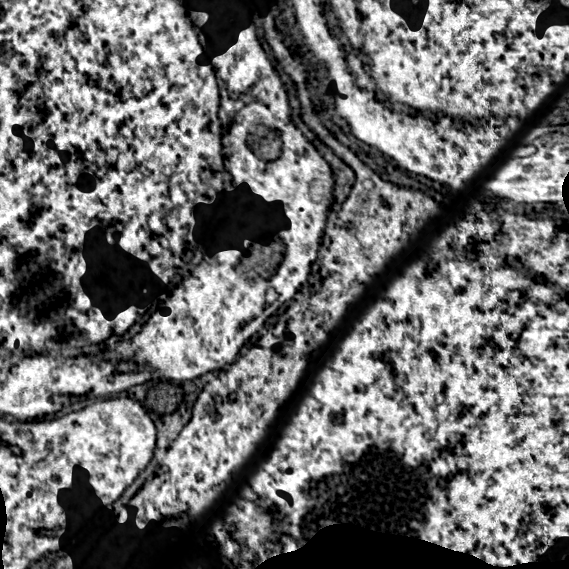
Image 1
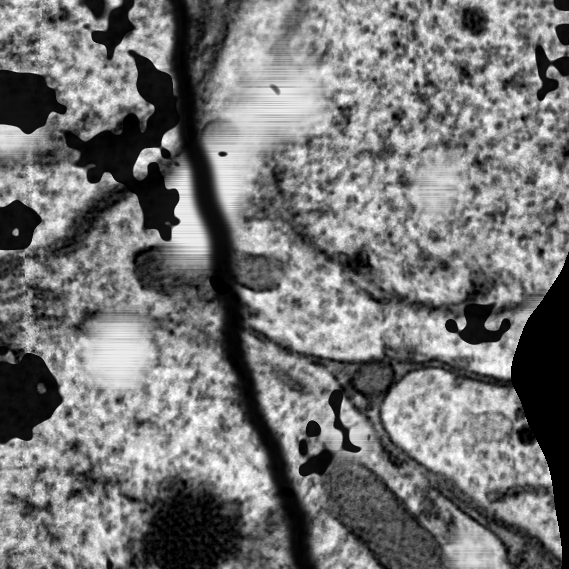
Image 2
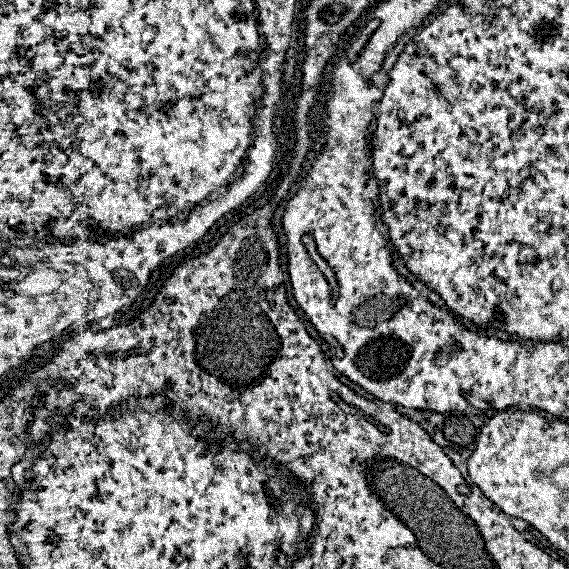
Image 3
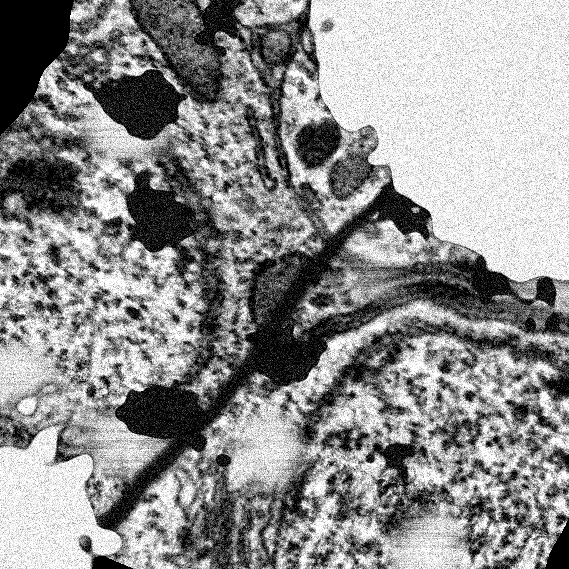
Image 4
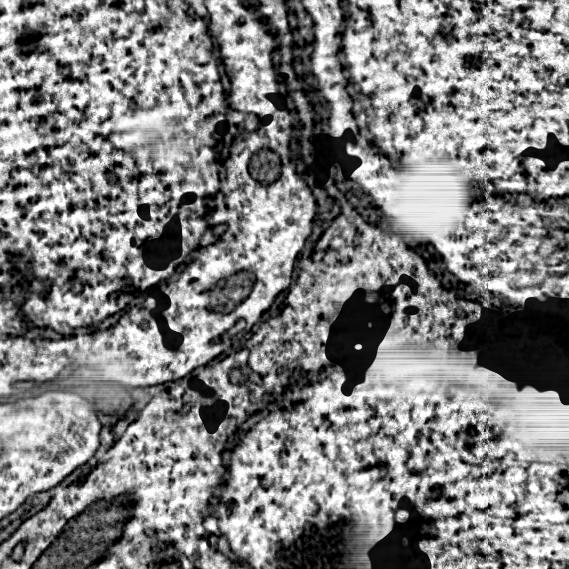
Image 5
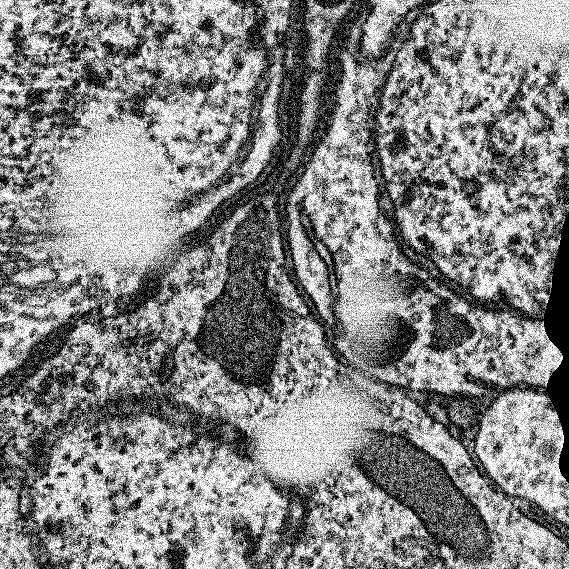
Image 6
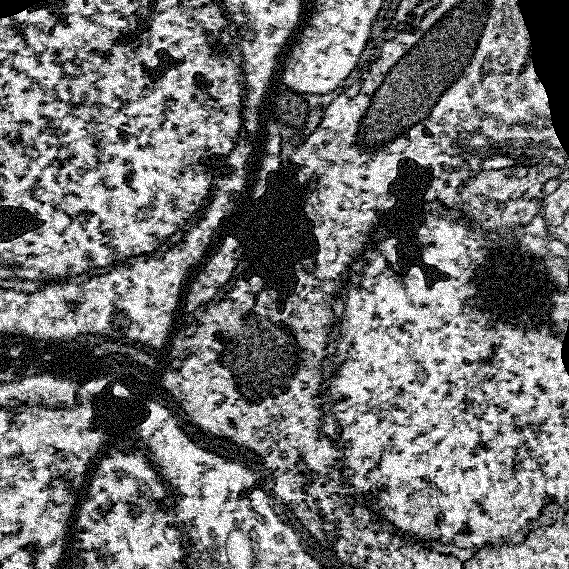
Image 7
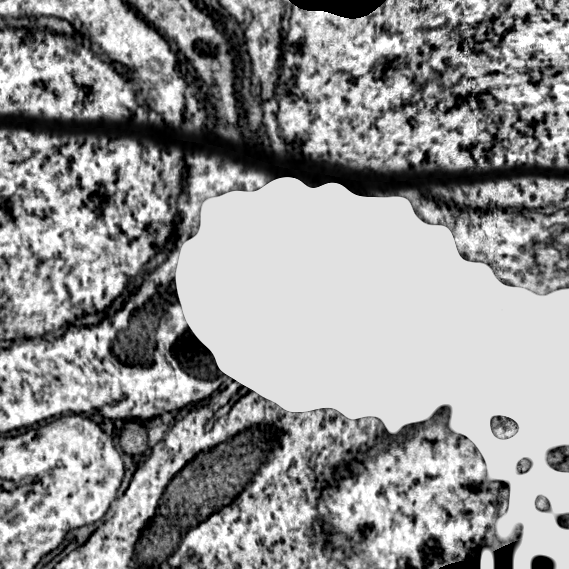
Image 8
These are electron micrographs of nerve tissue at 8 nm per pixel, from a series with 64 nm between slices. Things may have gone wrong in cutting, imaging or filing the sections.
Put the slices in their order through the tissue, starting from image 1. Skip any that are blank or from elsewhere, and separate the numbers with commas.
1, 5, 2, 7, 4, 3, 6, 8

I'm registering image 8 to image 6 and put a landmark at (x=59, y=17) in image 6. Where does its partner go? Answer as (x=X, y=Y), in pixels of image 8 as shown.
(x=487, y=26)

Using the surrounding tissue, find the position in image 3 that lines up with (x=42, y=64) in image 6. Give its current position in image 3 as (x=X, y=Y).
(x=47, y=77)

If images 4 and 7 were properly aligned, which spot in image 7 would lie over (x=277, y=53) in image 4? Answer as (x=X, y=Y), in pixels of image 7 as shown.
(x=290, y=114)

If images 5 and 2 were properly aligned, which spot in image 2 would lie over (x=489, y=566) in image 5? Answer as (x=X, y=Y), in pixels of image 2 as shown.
(x=17, y=519)

